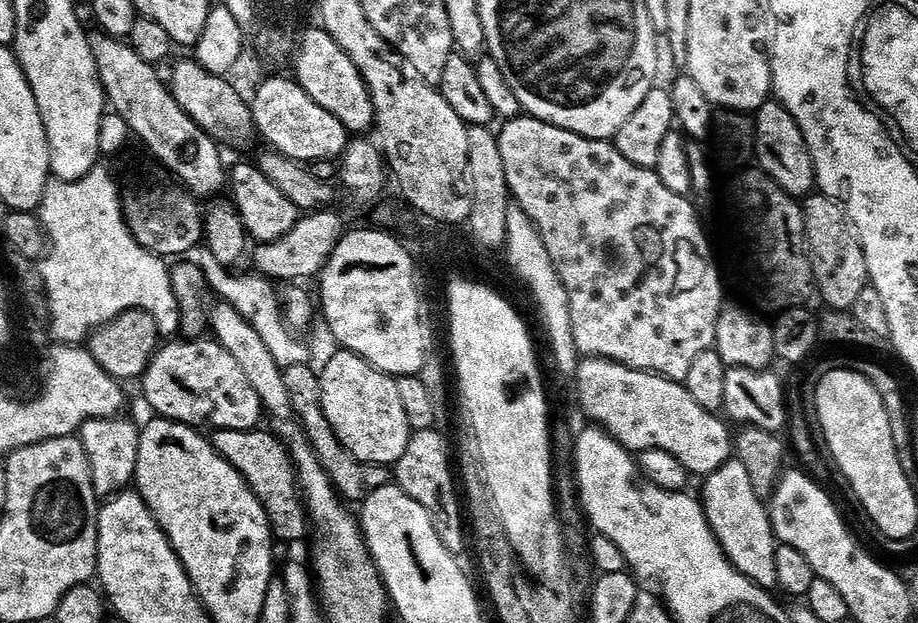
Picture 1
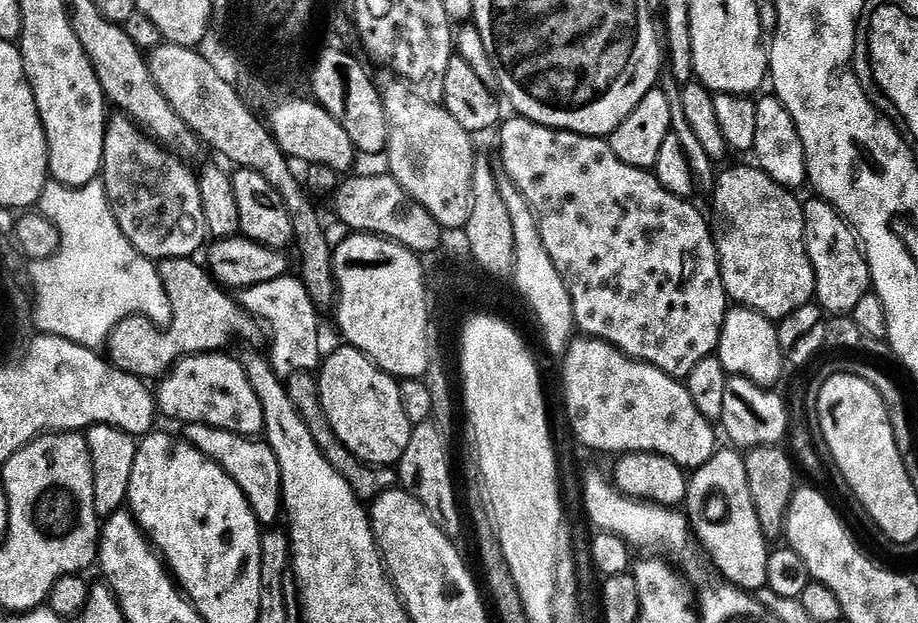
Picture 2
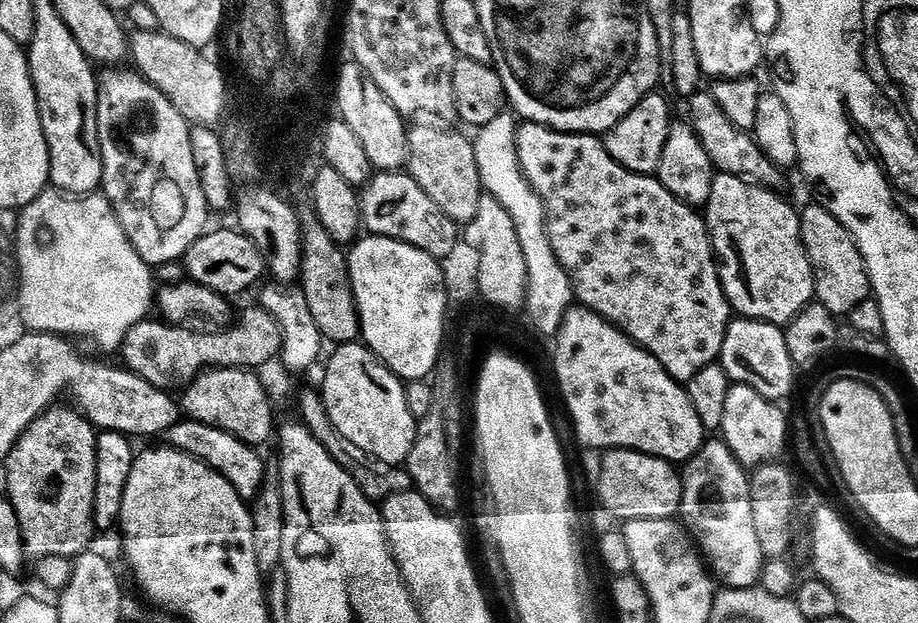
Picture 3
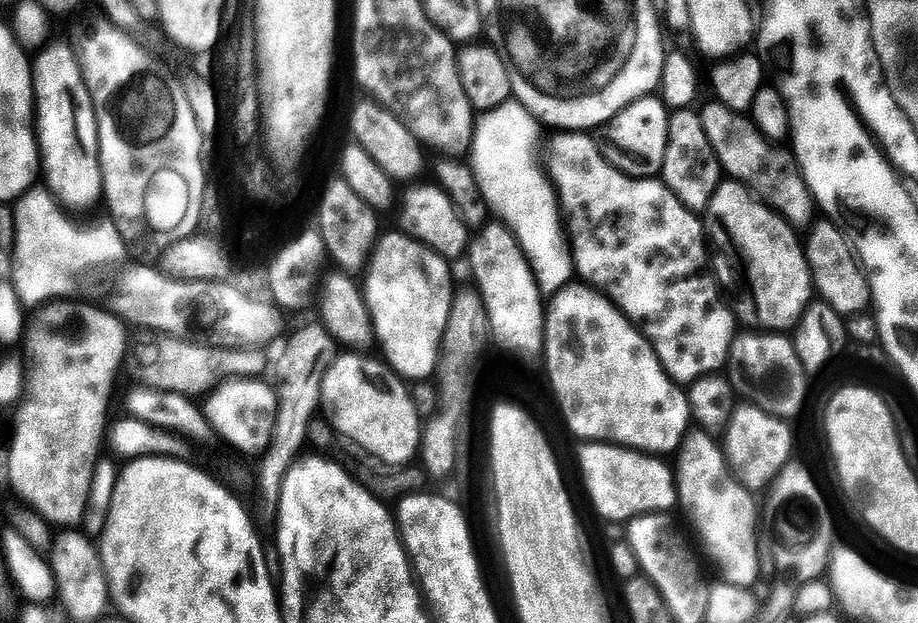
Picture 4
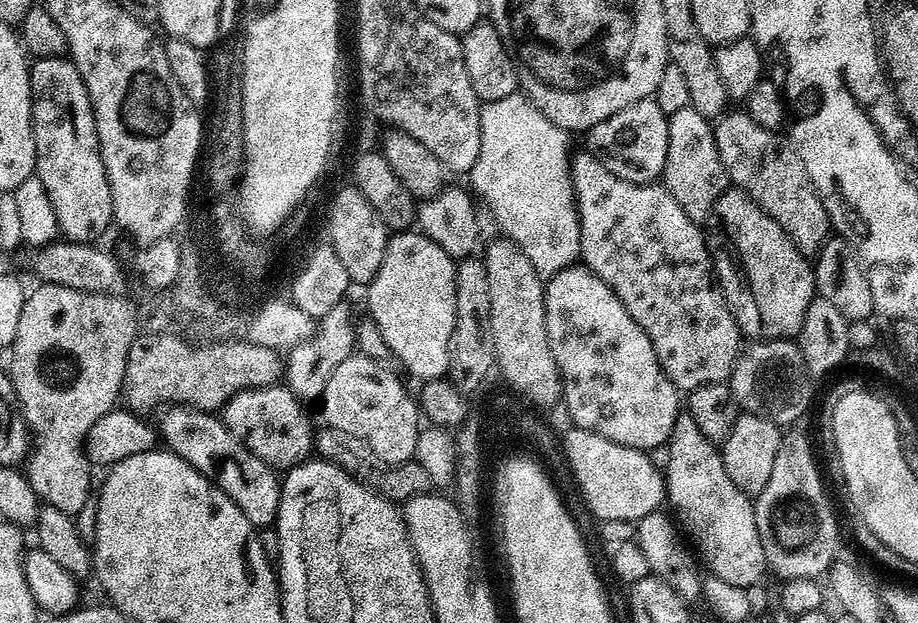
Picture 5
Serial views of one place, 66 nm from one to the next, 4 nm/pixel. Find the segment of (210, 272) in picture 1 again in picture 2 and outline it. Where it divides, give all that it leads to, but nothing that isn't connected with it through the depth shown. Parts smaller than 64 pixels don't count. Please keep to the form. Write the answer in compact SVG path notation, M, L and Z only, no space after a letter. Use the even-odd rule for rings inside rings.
M287 274L270 282L241 289L238 302L269 328L270 340L271 336L273 340L270 351L272 368L281 379L287 380L296 373L315 371L321 365L320 314L301 278Z

